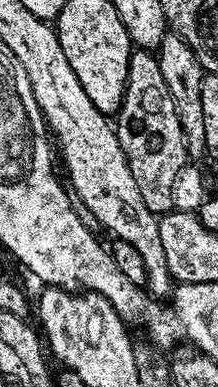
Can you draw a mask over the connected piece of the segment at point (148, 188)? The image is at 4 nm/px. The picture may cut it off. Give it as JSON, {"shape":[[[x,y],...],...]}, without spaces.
{"shape":[[[136,49],[132,53],[127,87],[114,128],[125,152],[129,172],[133,172],[133,180],[141,192],[141,200],[145,200],[145,208],[157,216],[175,209],[173,190],[177,184],[177,175],[189,162],[187,145],[169,84],[165,84],[165,76],[161,76],[161,64],[152,51]]]}

